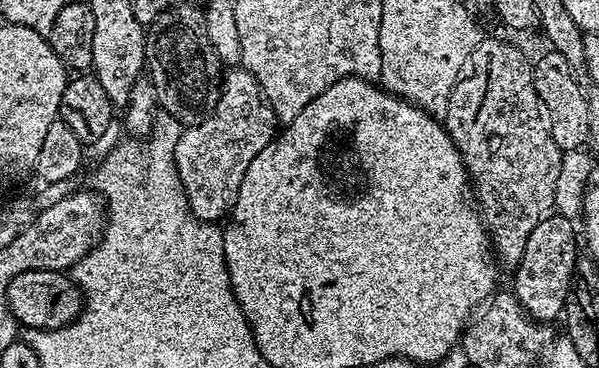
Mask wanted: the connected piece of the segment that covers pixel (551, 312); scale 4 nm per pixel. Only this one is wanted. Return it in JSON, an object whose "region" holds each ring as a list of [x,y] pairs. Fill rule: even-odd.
{"region":[[[557,212],[549,214],[538,224],[538,228],[534,228],[534,232],[530,232],[530,240],[526,240],[526,252],[522,252],[522,260],[514,268],[516,299],[522,304],[524,311],[538,322],[552,324],[555,323],[555,318],[557,321],[563,315],[578,257],[578,234],[572,228],[572,220]]]}

